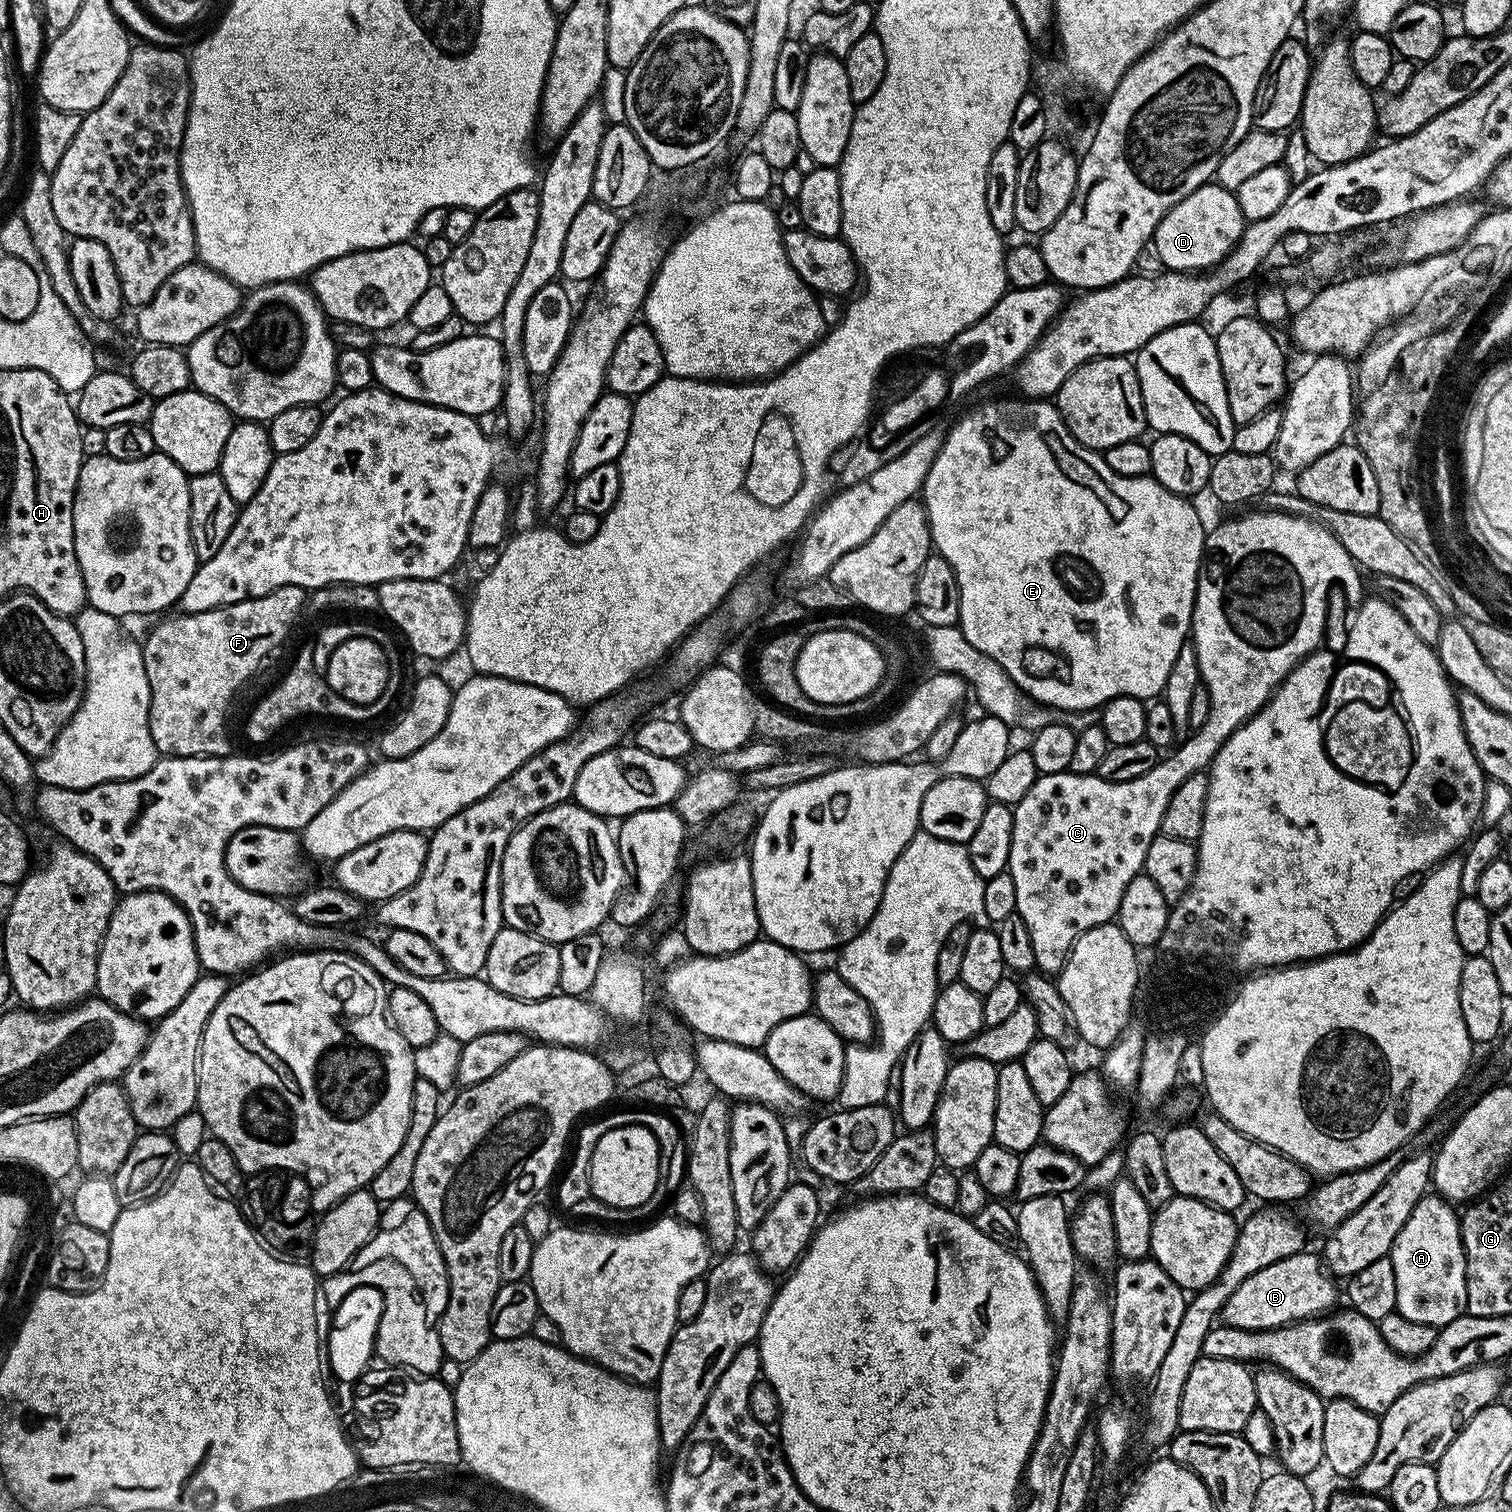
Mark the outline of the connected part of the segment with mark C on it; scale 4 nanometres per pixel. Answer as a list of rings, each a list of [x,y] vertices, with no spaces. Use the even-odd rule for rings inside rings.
[[[1263,510],[1264,512],[1252,512],[1249,516],[1240,516],[1237,520],[1230,520],[1226,524],[1220,524],[1216,529],[1209,531],[1204,538],[1204,558],[1200,565],[1200,577],[1196,583],[1196,601],[1192,611],[1192,626],[1190,629],[1190,643],[1196,650],[1196,665],[1200,671],[1200,682],[1204,684],[1209,692],[1209,714],[1205,718],[1204,724],[1199,725],[1196,733],[1185,742],[1181,743],[1175,750],[1169,751],[1168,756],[1155,764],[1149,772],[1142,774],[1133,780],[1118,782],[1115,784],[1112,780],[1103,780],[1099,774],[1081,774],[1071,770],[1059,772],[1058,774],[1037,775],[1034,786],[1014,805],[1012,814],[1012,842],[1010,844],[1010,854],[1008,855],[1008,875],[1014,878],[1014,894],[1016,895],[1015,915],[1026,922],[1026,930],[1030,930],[1030,942],[1034,946],[1034,958],[1036,959],[1036,968],[1044,974],[1056,974],[1064,966],[1066,953],[1071,949],[1073,942],[1088,932],[1091,928],[1096,928],[1100,924],[1109,923],[1120,911],[1120,899],[1126,890],[1126,886],[1136,876],[1141,875],[1144,859],[1148,853],[1148,848],[1160,832],[1160,823],[1164,817],[1166,806],[1170,798],[1190,778],[1195,772],[1204,772],[1211,765],[1212,759],[1222,750],[1222,746],[1246,723],[1255,712],[1267,704],[1276,687],[1287,678],[1288,673],[1310,653],[1317,651],[1321,647],[1320,639],[1324,636],[1324,623],[1328,620],[1328,591],[1332,584],[1341,584],[1344,587],[1344,596],[1352,603],[1352,606],[1359,605],[1362,600],[1360,596],[1360,576],[1361,569],[1356,567],[1355,562],[1346,554],[1346,546],[1330,534],[1328,528],[1320,524],[1315,524],[1313,520],[1307,520],[1301,516],[1290,516],[1285,512],[1274,512]]]

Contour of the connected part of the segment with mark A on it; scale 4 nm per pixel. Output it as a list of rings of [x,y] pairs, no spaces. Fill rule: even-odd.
[[[1425,1195],[1413,1206],[1406,1222],[1400,1227],[1390,1253],[1396,1279],[1395,1311],[1410,1318],[1410,1322],[1422,1322],[1437,1330],[1458,1319],[1468,1303],[1468,1259],[1464,1257],[1464,1241],[1460,1238],[1461,1217],[1458,1212],[1456,1216],[1452,1208],[1455,1207],[1439,1195]]]

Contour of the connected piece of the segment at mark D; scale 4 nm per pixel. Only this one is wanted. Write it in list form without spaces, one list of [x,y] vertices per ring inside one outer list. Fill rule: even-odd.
[[[1209,182],[1203,184],[1194,194],[1182,198],[1158,222],[1154,237],[1156,256],[1165,269],[1173,272],[1195,272],[1211,270],[1221,264],[1236,248],[1242,238],[1246,221],[1231,188]]]

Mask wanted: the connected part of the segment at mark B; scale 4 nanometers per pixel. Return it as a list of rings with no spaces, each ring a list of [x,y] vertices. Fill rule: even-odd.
[[[1303,1250],[1246,1277],[1224,1304],[1222,1316],[1228,1319],[1225,1321],[1234,1328],[1267,1330],[1331,1313],[1336,1288],[1328,1281],[1329,1273],[1322,1267],[1321,1257],[1311,1256],[1309,1252]]]

